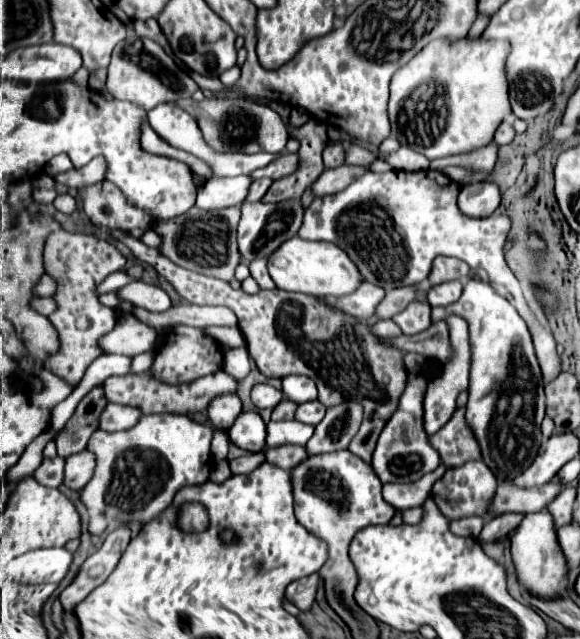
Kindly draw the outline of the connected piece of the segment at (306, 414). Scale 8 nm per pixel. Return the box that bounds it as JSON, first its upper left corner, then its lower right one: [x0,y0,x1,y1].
[295,401,327,425]

